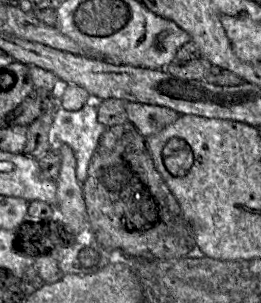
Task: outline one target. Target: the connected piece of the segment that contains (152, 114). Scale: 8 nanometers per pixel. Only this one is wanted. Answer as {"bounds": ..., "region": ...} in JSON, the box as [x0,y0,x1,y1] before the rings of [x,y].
{"bounds":[126,102,180,138],"region":[[[126,102],[128,122],[145,138],[155,135],[174,123],[180,116],[176,111],[157,105]]]}

